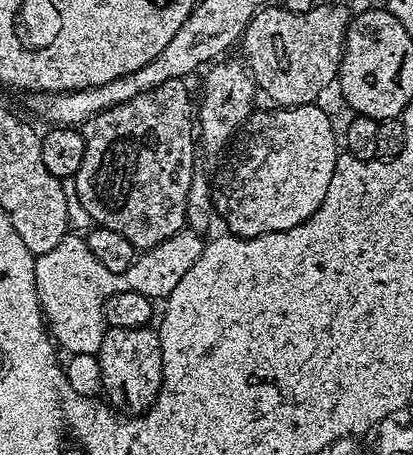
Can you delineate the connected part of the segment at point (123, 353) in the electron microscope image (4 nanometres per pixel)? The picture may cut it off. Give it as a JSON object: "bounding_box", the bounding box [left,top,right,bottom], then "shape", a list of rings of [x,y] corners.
{"bounding_box":[97,327,162,416],"shape":[[[109,327],[97,352],[102,373],[102,394],[115,411],[126,416],[145,414],[162,387],[162,339],[157,329]]]}

